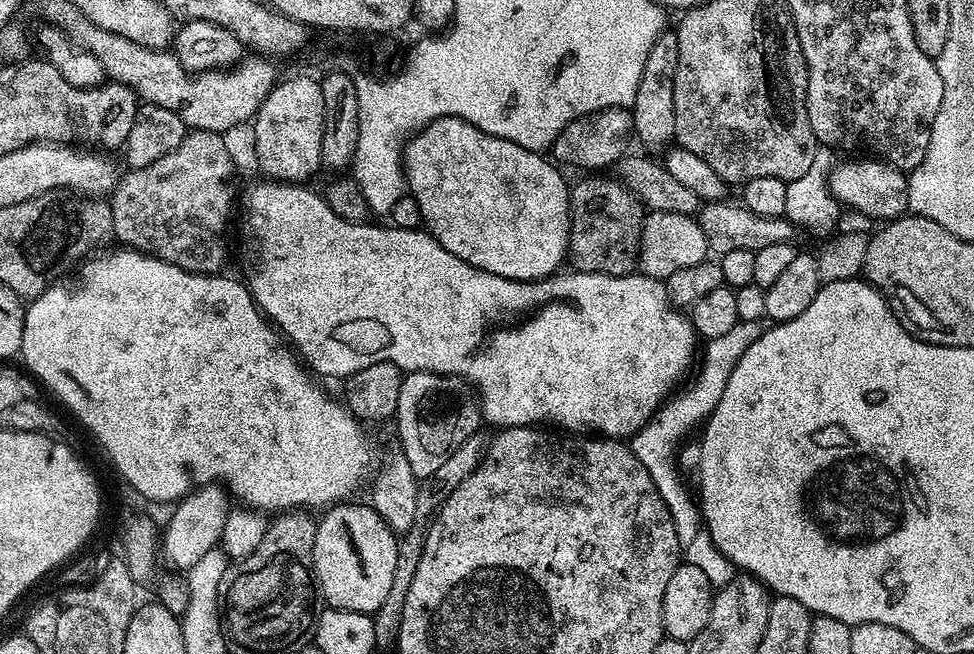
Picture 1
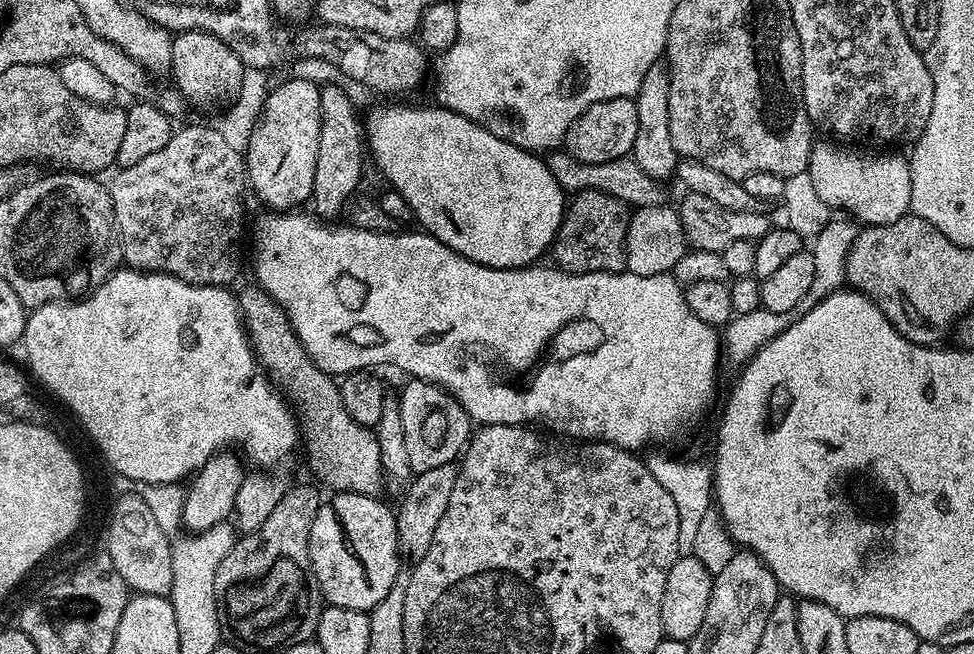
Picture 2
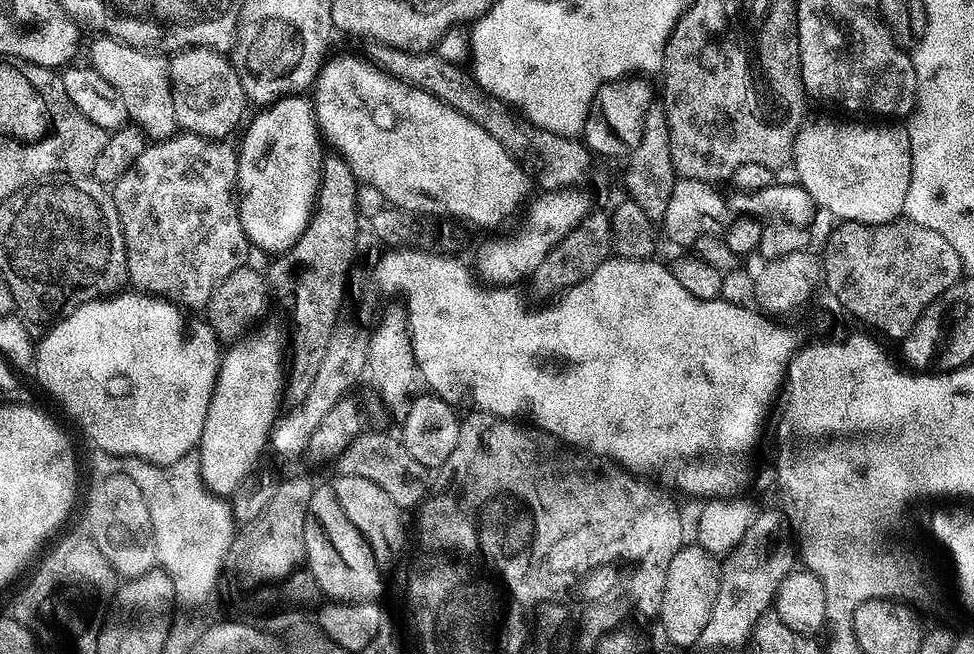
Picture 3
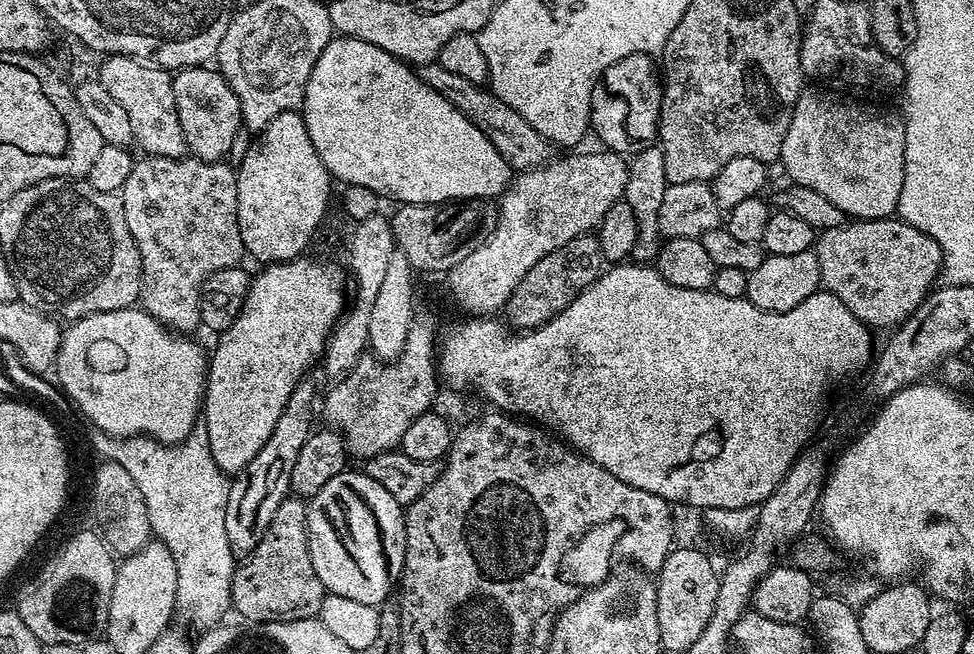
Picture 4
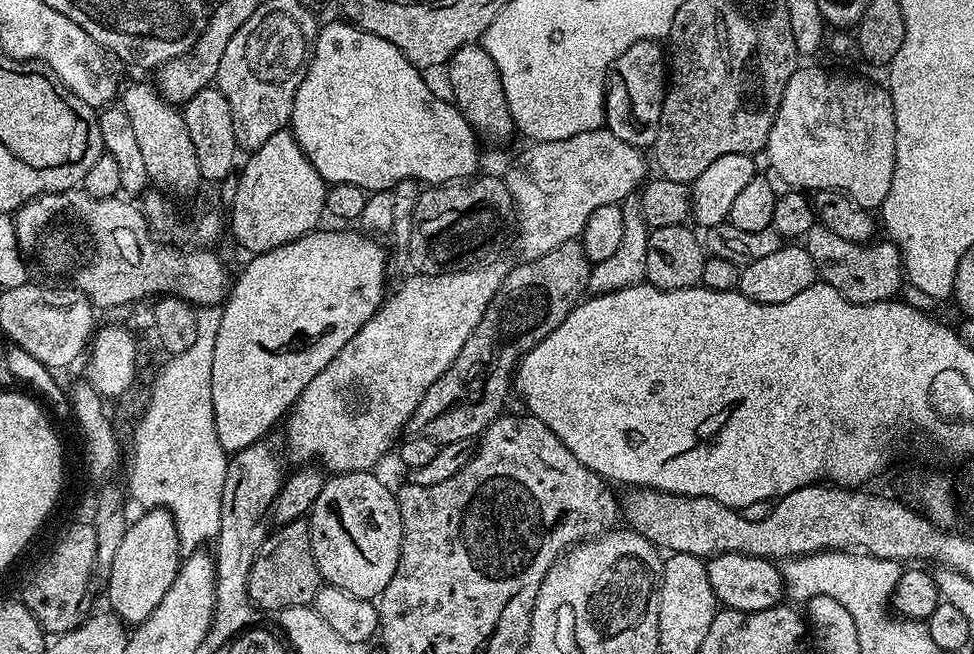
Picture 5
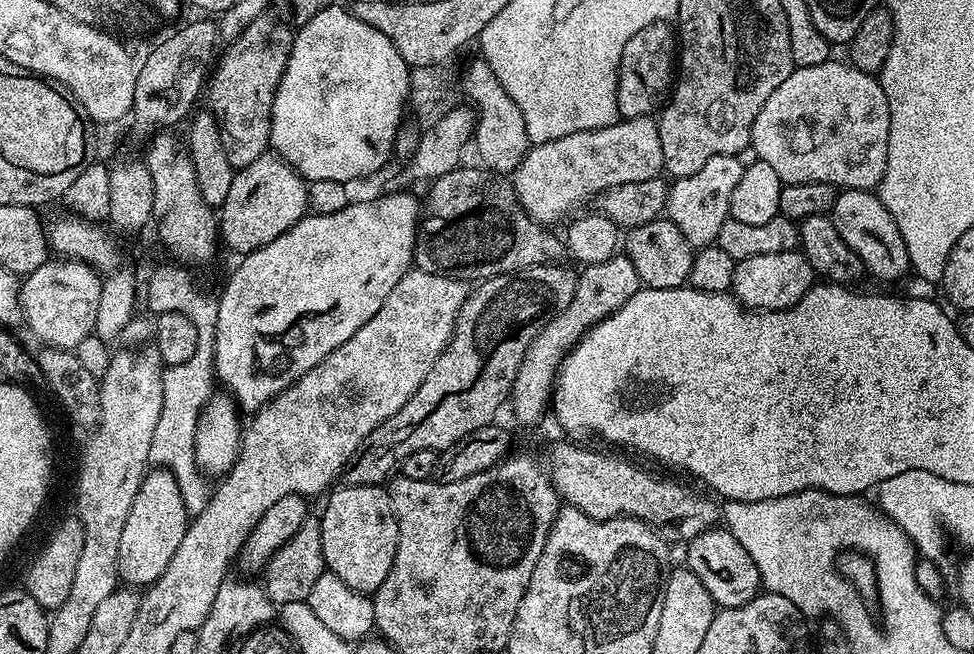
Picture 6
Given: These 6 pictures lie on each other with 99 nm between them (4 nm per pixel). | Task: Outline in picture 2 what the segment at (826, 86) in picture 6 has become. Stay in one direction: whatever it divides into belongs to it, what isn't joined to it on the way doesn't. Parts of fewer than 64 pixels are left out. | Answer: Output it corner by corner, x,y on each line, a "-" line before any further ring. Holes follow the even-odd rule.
828,142
832,144
813,143
812,153
808,159
807,174
810,182
814,182
814,190
818,190
818,198
822,198
822,202
826,202
829,209
836,210
841,208
844,212
849,212
852,216
857,216
864,226
874,224
889,224
898,218
909,215
912,207
912,199
910,198
910,170
911,163
907,159
904,160
900,156
875,156
875,151
864,150
868,152
855,152
855,147
841,146
836,142

